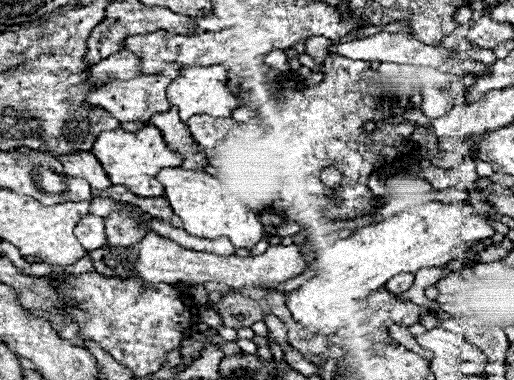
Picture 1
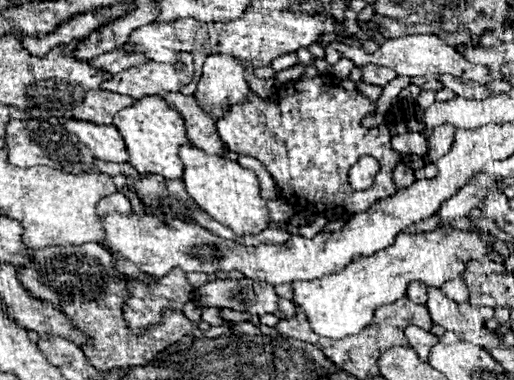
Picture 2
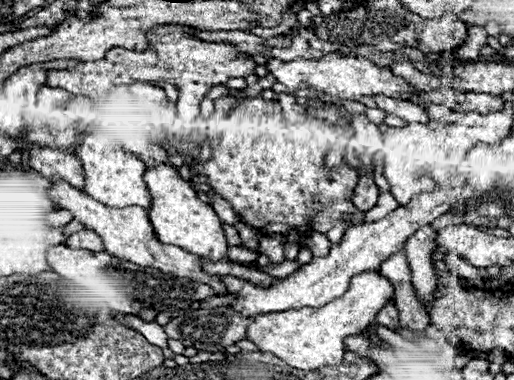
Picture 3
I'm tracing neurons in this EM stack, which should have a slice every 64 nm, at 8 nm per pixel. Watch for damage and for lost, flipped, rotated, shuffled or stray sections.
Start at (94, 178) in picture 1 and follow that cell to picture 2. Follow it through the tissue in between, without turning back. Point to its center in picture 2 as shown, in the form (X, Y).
(105, 142)

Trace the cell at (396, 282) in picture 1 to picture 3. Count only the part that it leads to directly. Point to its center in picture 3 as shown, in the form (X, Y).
(389, 315)

